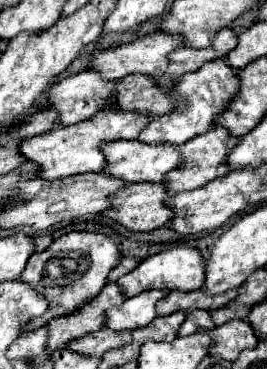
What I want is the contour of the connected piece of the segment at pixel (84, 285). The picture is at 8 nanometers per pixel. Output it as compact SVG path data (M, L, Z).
M86 231L66 233L60 239L54 239L46 251L34 253L28 259L28 265L22 271L20 281L28 283L36 293L40 293L48 301L48 311L28 321L22 329L34 331L38 327L44 327L52 317L74 313L76 309L92 301L106 285L108 273L114 269L114 265L118 265L118 259L120 259L120 251L110 237L100 233L86 233Z

